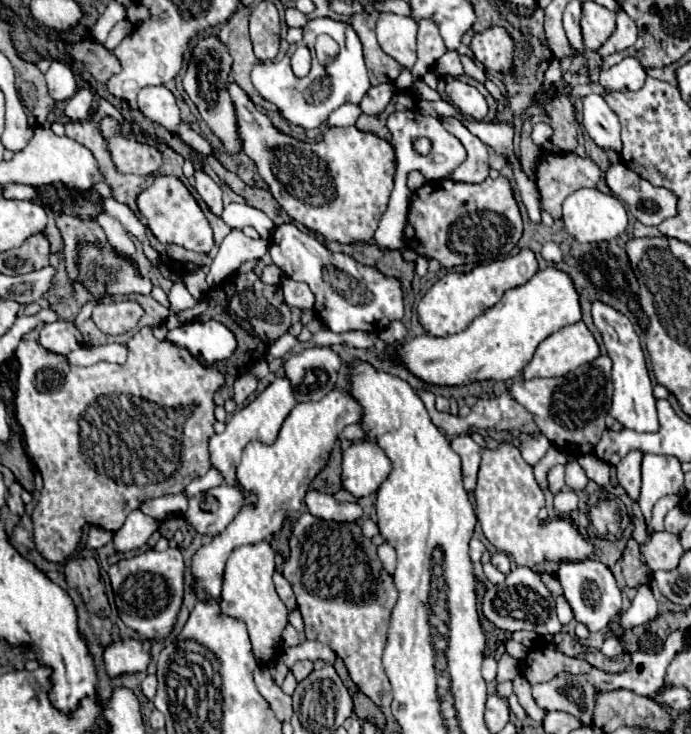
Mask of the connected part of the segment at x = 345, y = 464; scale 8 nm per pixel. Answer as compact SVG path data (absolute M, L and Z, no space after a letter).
M354 441L342 453L342 487L354 497L376 493L390 473L390 459L368 441Z

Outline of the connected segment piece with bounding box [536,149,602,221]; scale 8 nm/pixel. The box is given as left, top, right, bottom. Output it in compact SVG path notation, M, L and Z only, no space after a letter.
M542 149L536 161L536 187L540 193L540 207L548 211L556 221L562 217L562 201L566 195L574 193L580 187L596 187L602 177L600 167L590 157L580 157L576 153L552 153Z

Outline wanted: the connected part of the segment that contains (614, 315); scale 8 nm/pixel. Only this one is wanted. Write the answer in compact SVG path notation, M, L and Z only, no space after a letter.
M594 301L592 305L592 317L594 325L602 335L604 347L608 357L612 359L612 407L610 415L618 419L624 427L634 431L658 431L658 415L656 415L656 399L652 395L652 381L646 369L646 359L638 341L638 335L630 323L630 319L610 305L604 305L600 301Z

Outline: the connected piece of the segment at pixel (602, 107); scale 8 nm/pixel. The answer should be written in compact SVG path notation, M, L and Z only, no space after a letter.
M590 93L584 99L584 129L590 139L604 149L622 149L620 141L620 121L616 113L608 107L604 97Z

